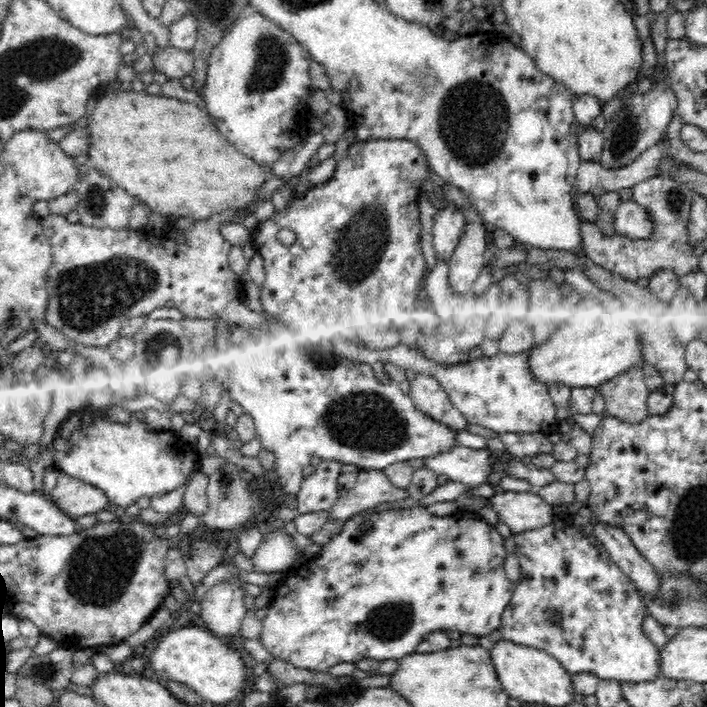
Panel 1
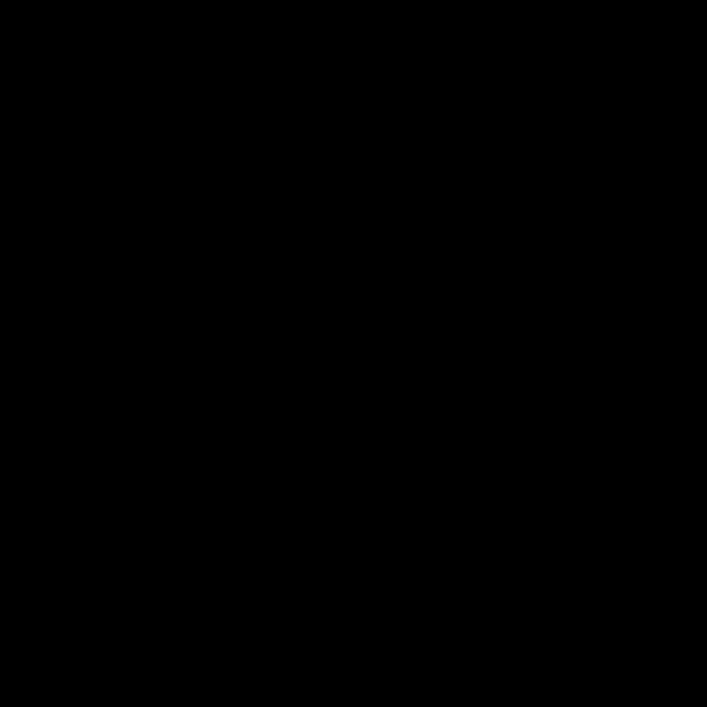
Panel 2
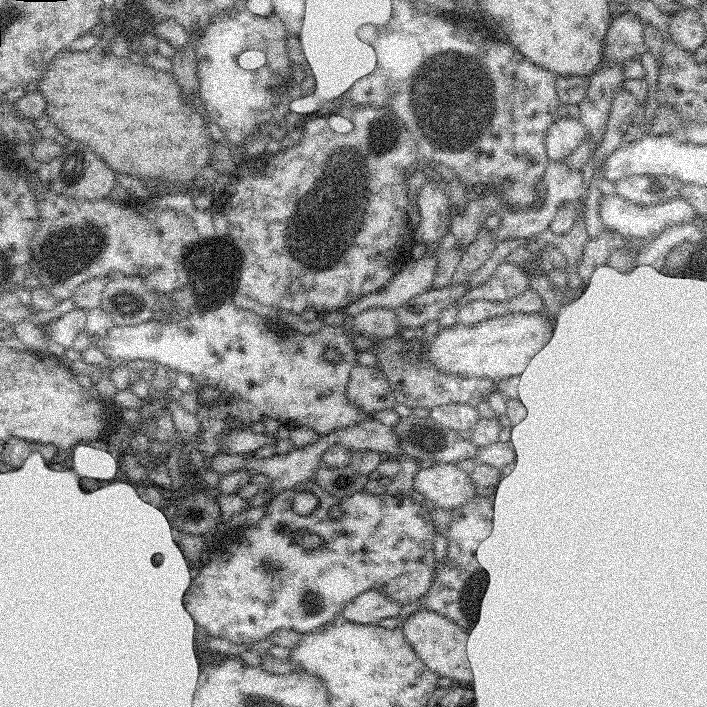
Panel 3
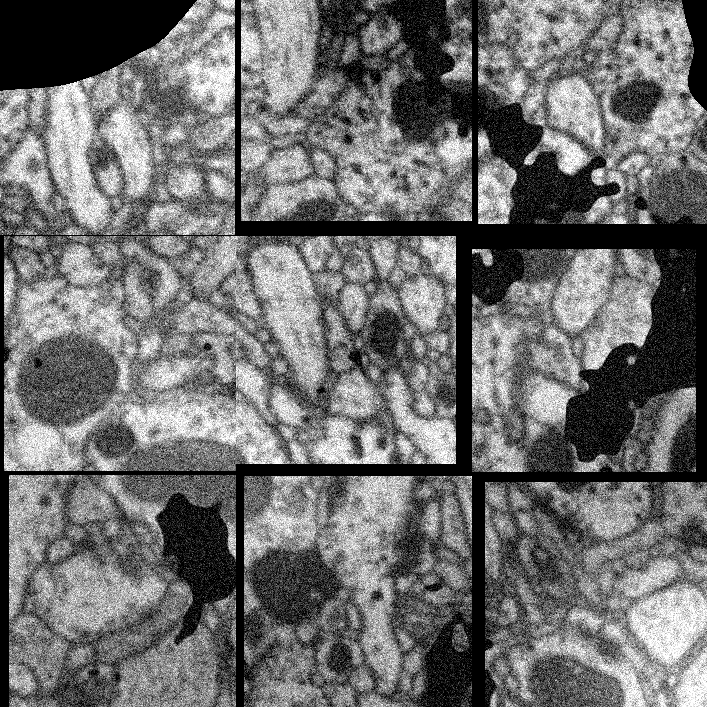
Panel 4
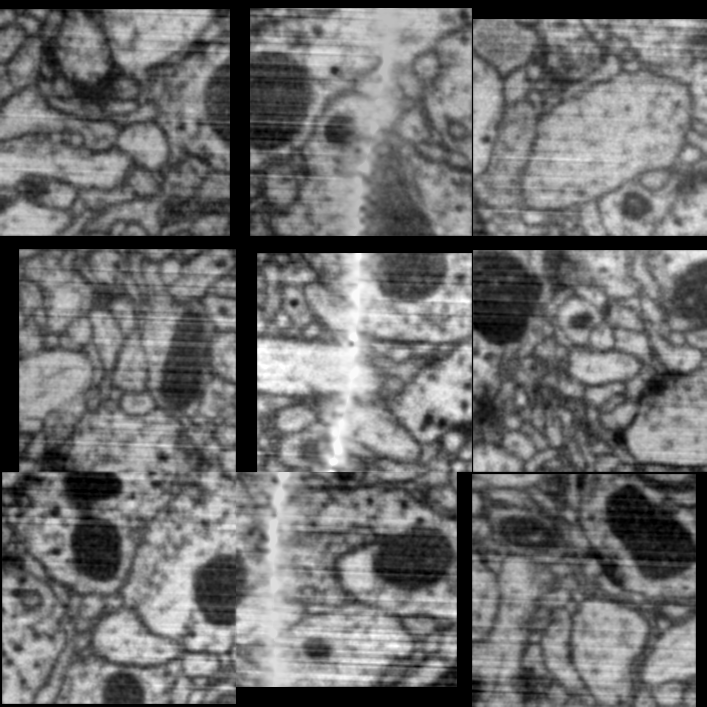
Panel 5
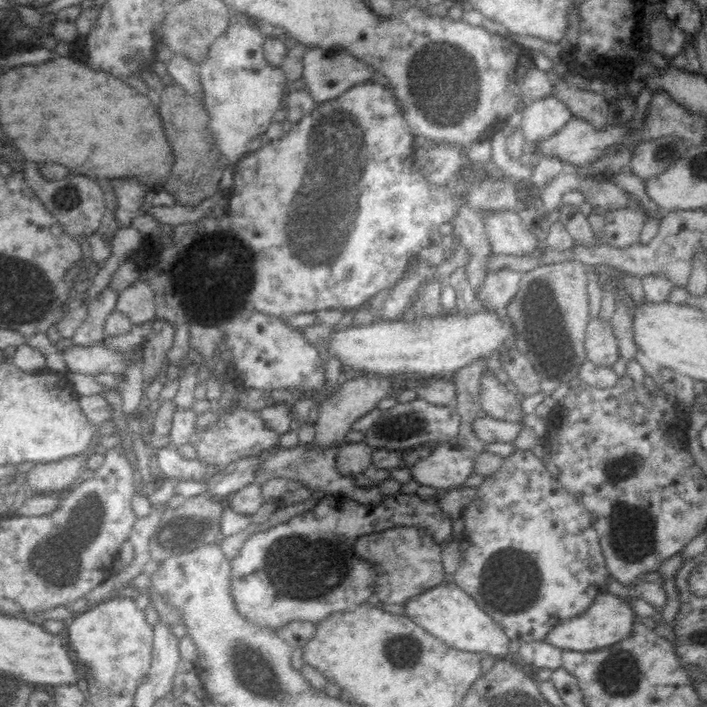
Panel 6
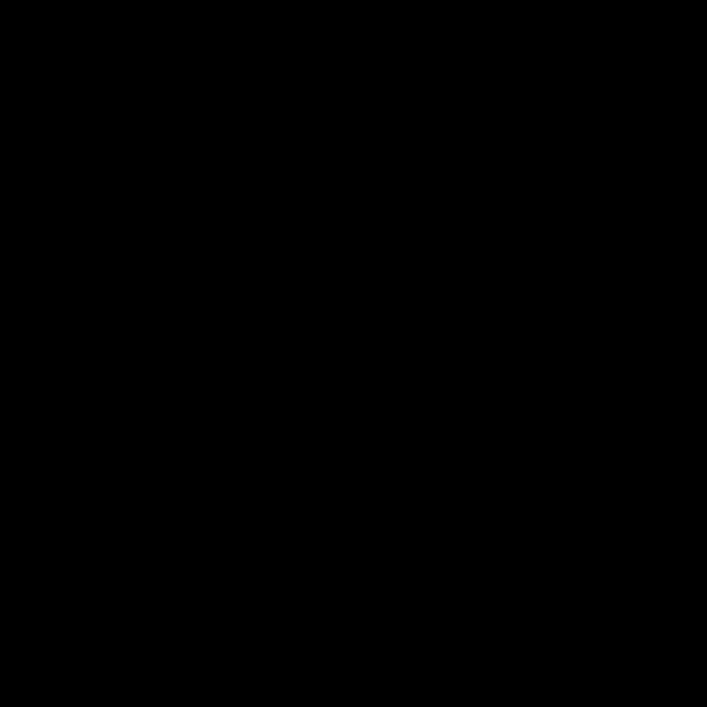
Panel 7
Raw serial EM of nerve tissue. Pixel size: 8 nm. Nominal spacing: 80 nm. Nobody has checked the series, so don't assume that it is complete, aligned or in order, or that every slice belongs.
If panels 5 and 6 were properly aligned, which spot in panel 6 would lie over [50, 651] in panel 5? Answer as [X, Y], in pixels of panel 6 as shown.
[691, 628]

